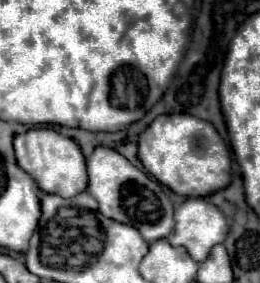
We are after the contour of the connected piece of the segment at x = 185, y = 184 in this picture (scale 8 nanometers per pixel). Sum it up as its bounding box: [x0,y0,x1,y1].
[137,114,231,196]

